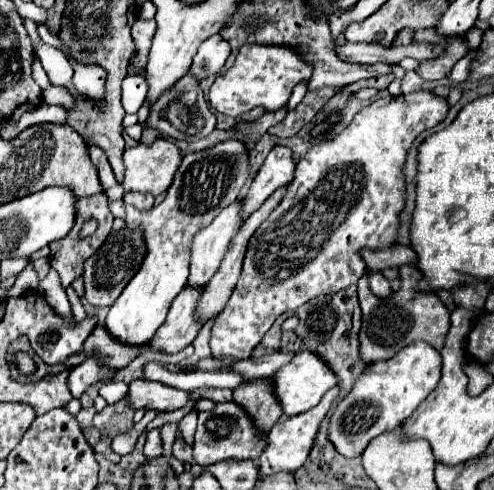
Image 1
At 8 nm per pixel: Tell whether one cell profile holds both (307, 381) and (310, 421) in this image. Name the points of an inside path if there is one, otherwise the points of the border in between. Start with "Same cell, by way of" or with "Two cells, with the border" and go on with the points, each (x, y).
Two cells, with the border (284, 417), (300, 415), (300, 413), (305, 413), (312, 409), (312, 407), (316, 407), (320, 399), (329, 390), (337, 386)

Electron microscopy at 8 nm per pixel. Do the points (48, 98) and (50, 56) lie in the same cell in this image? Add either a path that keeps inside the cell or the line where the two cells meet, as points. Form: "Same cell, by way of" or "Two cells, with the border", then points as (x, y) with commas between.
Two cells, with the border (51, 85), (68, 89), (68, 91), (75, 99)

